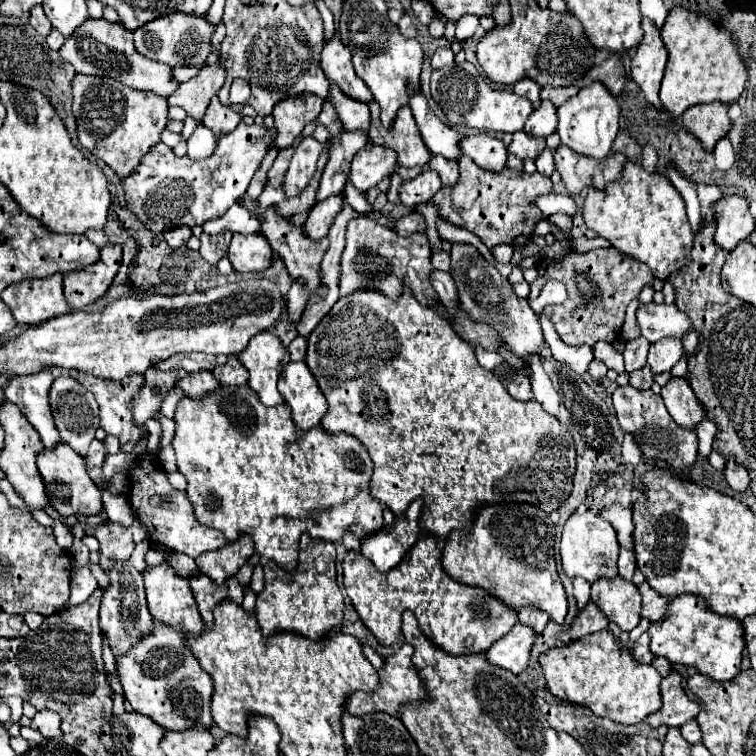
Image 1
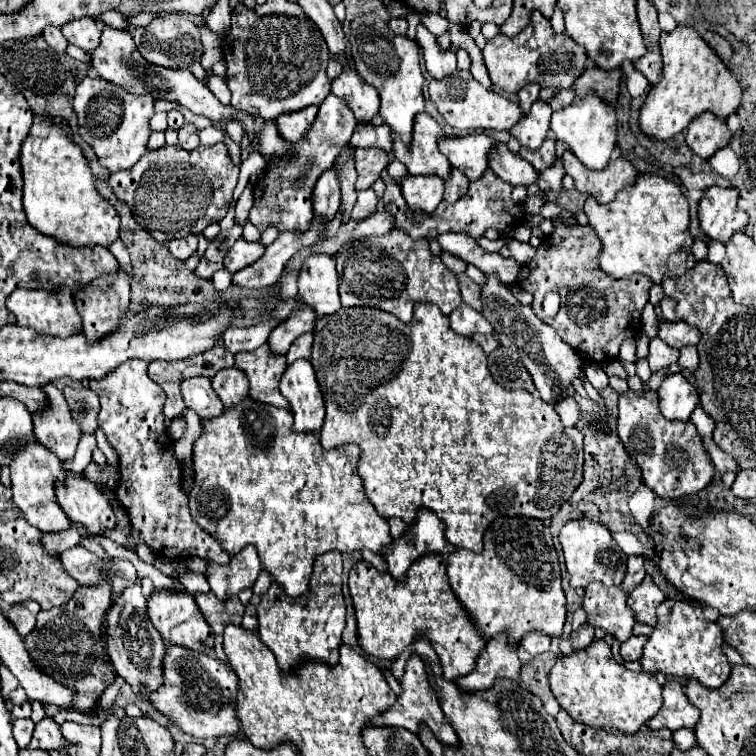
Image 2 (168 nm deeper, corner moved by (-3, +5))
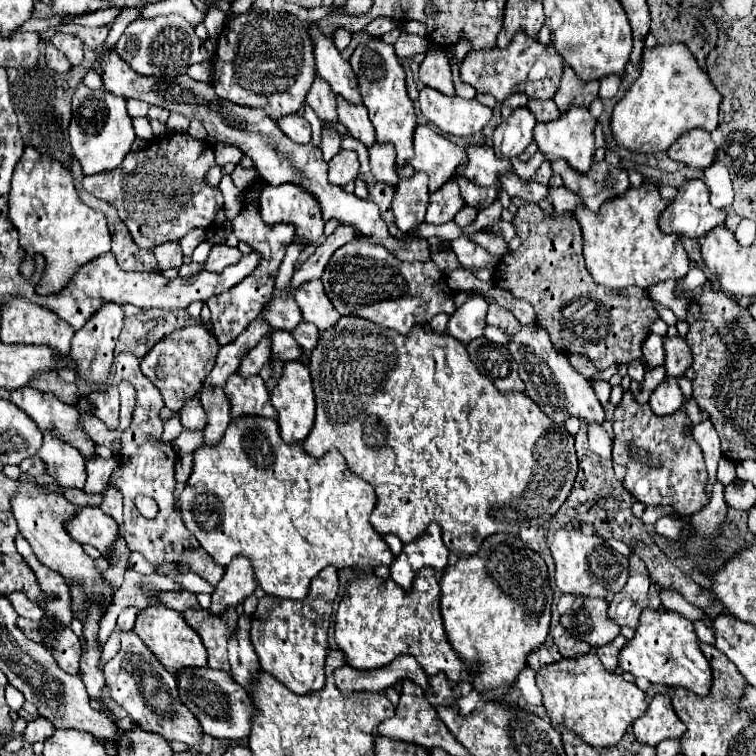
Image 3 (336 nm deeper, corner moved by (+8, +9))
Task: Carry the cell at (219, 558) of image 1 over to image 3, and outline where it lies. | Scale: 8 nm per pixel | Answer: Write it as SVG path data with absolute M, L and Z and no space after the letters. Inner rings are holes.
M235 557L231 565L225 569L221 583L215 587L211 611L223 615L225 609L241 605L247 597L255 593L257 581L251 567L251 561L245 557Z

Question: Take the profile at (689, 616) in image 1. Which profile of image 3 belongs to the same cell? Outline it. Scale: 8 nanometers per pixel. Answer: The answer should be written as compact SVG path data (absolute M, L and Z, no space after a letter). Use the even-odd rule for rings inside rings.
M645 609L639 617L635 637L619 653L619 667L633 677L645 677L651 683L667 687L685 687L699 697L705 697L711 689L711 667L699 649L693 623L675 611Z

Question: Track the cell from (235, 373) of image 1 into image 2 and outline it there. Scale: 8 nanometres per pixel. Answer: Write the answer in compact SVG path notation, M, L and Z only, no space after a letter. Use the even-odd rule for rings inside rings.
M224 369L212 377L212 387L220 395L224 407L232 407L248 395L248 377L242 369Z

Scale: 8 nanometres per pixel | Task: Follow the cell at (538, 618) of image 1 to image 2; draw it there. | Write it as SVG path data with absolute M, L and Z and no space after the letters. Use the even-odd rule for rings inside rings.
M524 633L524 641L520 641L520 645L530 655L540 655L550 649L550 637L544 637L544 633Z

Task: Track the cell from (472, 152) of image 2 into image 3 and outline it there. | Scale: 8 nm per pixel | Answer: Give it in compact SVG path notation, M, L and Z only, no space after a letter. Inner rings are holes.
M489 145L467 147L465 153L467 153L467 163L459 169L459 175L467 177L475 185L493 187L499 183L499 177L503 173L513 173L509 159L495 157L493 147Z

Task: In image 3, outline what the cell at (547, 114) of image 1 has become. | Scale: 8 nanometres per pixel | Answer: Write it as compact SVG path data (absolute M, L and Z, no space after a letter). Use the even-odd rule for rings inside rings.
M527 107L515 109L507 121L503 121L493 133L493 149L497 157L511 159L523 153L527 145L533 141L533 127L535 117L529 113Z

